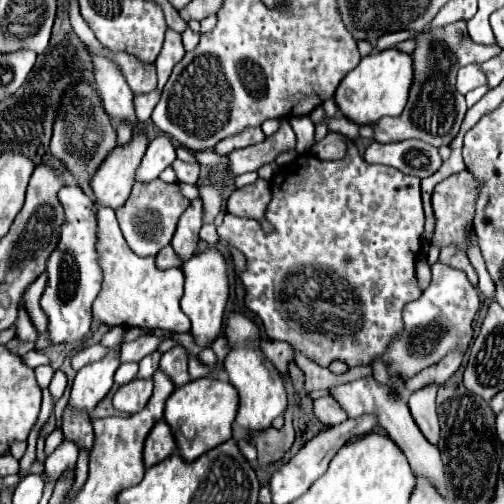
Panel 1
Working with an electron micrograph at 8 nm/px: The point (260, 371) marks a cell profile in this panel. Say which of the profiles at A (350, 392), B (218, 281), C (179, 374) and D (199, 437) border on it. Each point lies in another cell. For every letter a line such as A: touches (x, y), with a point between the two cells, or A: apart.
A: apart
B: touches (224, 318)
C: apart
D: touches (237, 398)

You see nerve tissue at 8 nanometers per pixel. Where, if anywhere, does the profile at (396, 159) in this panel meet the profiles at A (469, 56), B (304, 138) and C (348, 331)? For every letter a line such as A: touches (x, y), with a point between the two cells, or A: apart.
A: touches (407, 139)
B: apart
C: touches (391, 166)

